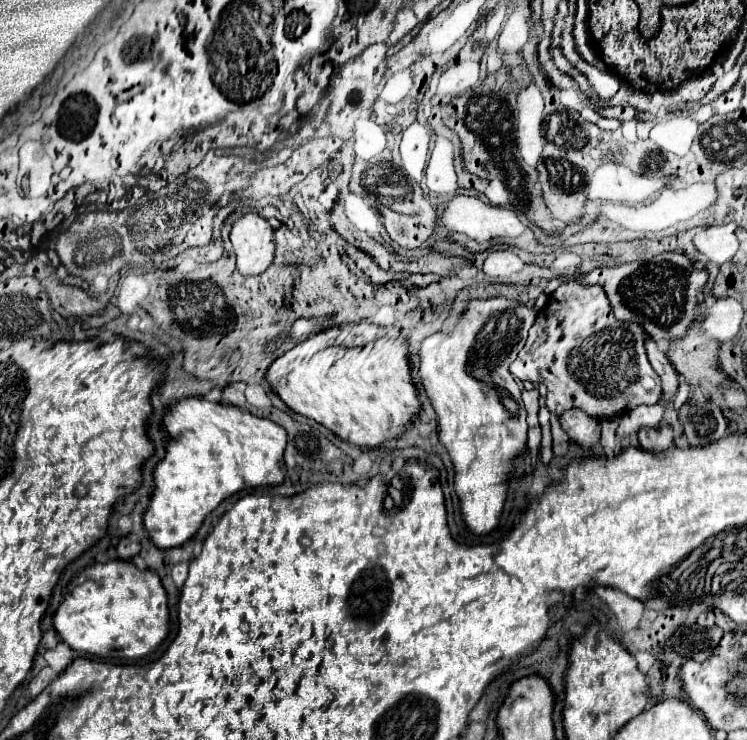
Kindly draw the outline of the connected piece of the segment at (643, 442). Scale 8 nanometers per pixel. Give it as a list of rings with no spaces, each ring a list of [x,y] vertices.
[[[660,426],[660,428],[642,428],[638,432],[640,446],[648,452],[664,452],[672,446],[672,428],[670,426]]]

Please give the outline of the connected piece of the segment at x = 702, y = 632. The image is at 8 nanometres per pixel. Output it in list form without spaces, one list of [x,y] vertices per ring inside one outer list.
[[[698,624],[692,626],[682,626],[674,636],[670,638],[674,644],[674,650],[682,654],[684,658],[692,660],[706,660],[712,656],[714,648],[722,640],[724,630],[718,626],[712,628],[700,628]]]

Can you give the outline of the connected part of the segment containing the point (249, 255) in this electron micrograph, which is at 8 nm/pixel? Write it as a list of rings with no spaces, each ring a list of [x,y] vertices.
[[[244,214],[230,232],[240,274],[262,274],[274,262],[274,228],[258,214]]]

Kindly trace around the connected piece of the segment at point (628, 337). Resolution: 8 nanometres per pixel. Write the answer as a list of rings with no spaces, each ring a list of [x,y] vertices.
[[[568,280],[548,296],[548,304],[536,314],[528,342],[520,350],[518,358],[510,364],[510,372],[520,380],[544,384],[546,406],[556,416],[562,416],[570,408],[580,408],[596,420],[620,418],[624,412],[630,412],[640,404],[656,404],[662,394],[660,378],[646,358],[644,326],[614,318],[606,290],[600,284],[588,286],[580,280]]]

